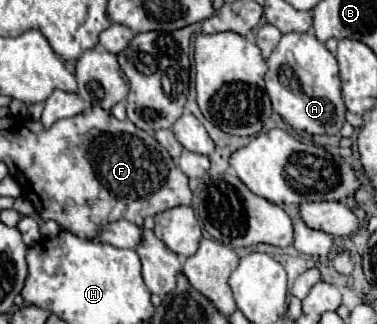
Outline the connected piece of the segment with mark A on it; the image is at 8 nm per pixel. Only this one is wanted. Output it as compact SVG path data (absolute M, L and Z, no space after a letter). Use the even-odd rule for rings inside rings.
M286 33L282 35L280 43L266 59L268 71L264 75L268 95L272 99L272 109L296 131L306 131L310 135L338 135L344 125L344 101L340 91L340 73L336 57L316 39L314 33Z

